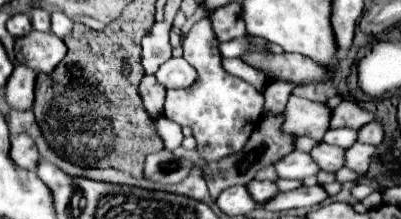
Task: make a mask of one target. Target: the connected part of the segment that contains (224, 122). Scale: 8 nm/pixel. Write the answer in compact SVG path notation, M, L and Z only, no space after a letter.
M202 18L192 26L182 46L184 58L198 72L198 80L190 88L166 92L164 116L180 126L192 128L198 156L206 162L218 162L230 156L230 152L238 152L246 144L254 130L254 124L258 124L258 118L262 114L264 96L252 84L222 70L218 40L208 18Z

